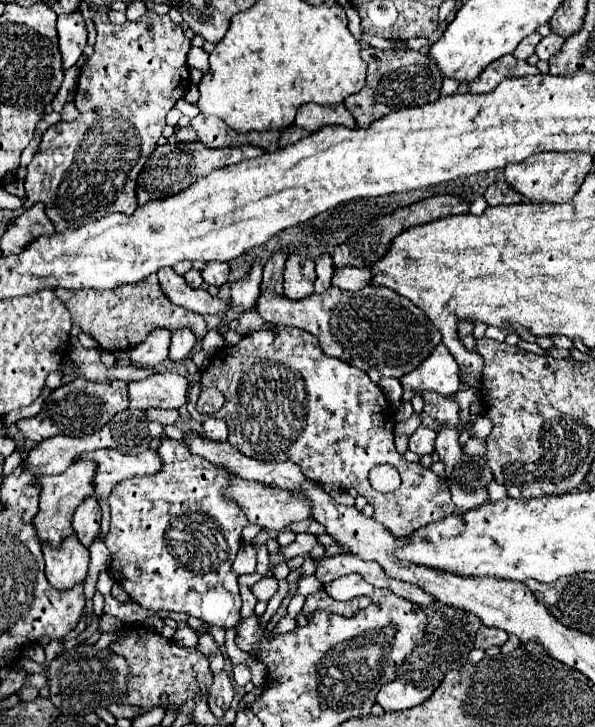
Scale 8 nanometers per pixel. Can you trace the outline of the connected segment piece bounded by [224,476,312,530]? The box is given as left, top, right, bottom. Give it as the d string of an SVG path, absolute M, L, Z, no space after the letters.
M230 476L224 498L234 500L250 524L258 524L266 530L282 530L292 522L312 516L304 500L292 500L288 492L272 492L272 488L260 488L260 484L248 484L236 476Z

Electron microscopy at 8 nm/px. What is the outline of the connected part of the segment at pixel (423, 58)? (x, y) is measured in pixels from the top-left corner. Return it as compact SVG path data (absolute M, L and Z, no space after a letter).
M366 48L362 50L362 60L368 64L366 86L344 100L344 106L354 116L360 128L368 128L374 120L386 116L388 112L412 108L412 106L424 106L440 96L440 88L442 88L440 68L424 52Z

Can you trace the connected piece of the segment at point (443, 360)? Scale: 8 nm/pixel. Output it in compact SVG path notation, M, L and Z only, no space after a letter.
M438 344L428 356L428 360L424 360L420 368L404 376L400 382L404 386L402 400L409 401L414 392L420 390L434 390L442 396L452 396L460 390L458 364L454 356L448 352L448 348L444 344Z

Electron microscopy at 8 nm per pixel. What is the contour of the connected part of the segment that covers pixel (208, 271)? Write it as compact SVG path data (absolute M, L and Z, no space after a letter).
M206 264L206 268L202 270L204 282L210 286L224 286L228 282L230 276L230 266L228 264Z

